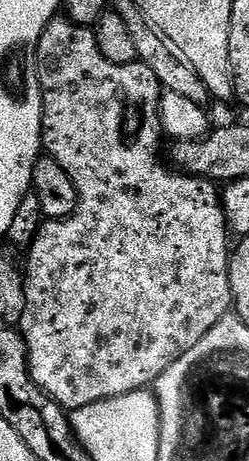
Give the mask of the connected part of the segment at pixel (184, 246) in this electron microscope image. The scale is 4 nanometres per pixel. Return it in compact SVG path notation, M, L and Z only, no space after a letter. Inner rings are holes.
M57 16L48 20L46 28L40 39L34 44L36 50L36 74L35 81L40 83L42 92L42 104L44 115L42 116L42 139L43 149L47 157L58 160L66 176L74 180L74 188L78 192L78 204L76 211L69 218L62 220L48 220L40 227L36 237L32 239L32 245L27 247L28 270L24 274L24 291L26 292L26 308L19 324L19 331L24 335L24 343L28 349L28 374L55 400L65 411L71 412L82 408L86 404L94 404L98 400L106 400L114 396L129 394L135 390L143 390L151 387L218 320L229 317L233 309L232 285L228 275L230 261L230 231L228 221L224 215L222 194L217 183L210 182L206 178L193 178L191 174L183 173L171 165L164 166L160 159L160 96L162 87L158 76L146 68L139 60L123 66L122 64L110 64L102 52L98 52L95 29L78 26L71 22L67 16Z

